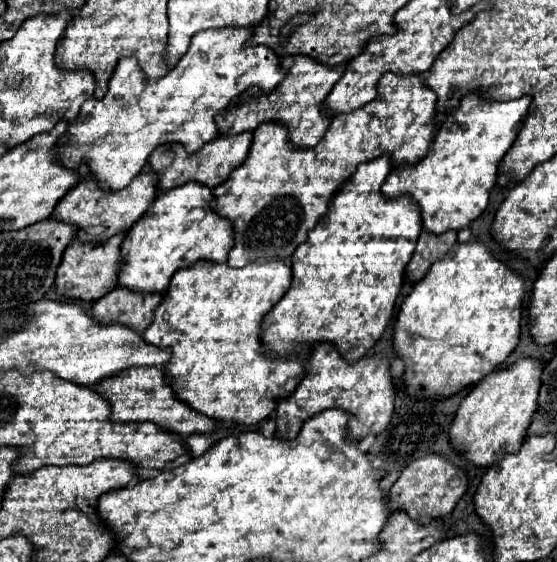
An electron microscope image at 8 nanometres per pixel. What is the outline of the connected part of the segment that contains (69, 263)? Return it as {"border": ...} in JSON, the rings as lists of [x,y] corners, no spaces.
{"border":[[[120,233],[92,249],[90,243],[74,239],[64,251],[60,269],[56,271],[56,293],[62,297],[82,299],[82,301],[96,301],[104,297],[104,293],[110,293],[116,287],[116,273],[120,267],[120,243],[124,241],[124,235],[126,233]]]}

